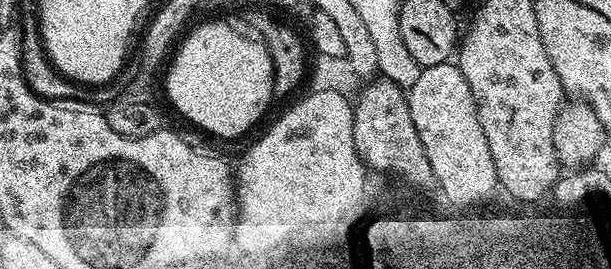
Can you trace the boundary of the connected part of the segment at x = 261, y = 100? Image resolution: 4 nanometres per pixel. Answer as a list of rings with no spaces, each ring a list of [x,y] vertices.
[[[207,21],[189,33],[178,42],[169,61],[167,97],[172,107],[185,120],[192,121],[197,128],[215,137],[239,137],[249,132],[262,119],[267,104],[273,101],[273,63],[269,59],[269,51],[262,41],[238,33],[223,21]]]

